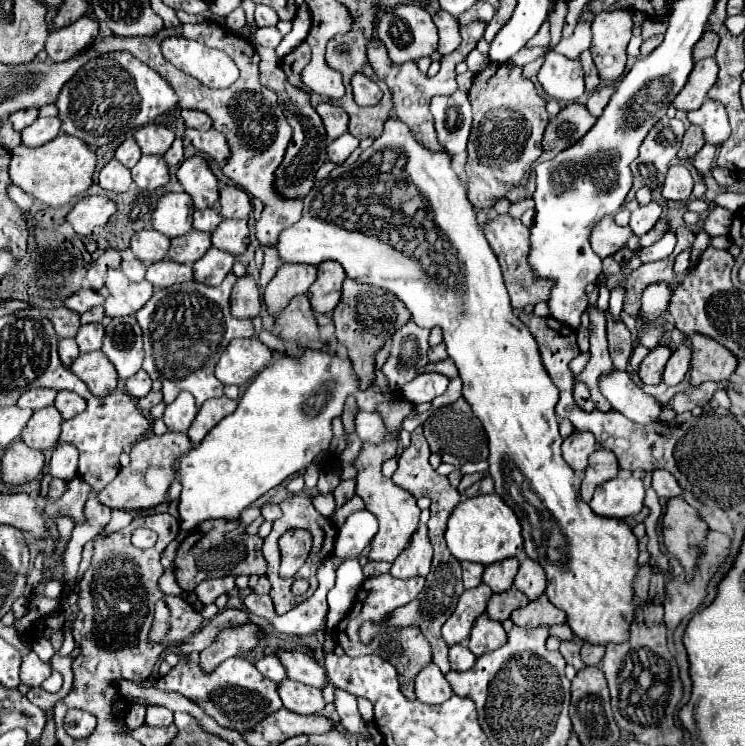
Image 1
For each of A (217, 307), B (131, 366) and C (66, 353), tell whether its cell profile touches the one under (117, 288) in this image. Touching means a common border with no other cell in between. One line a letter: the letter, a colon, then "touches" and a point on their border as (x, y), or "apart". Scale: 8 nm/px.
A: touches (145, 302)
B: touches (123, 316)
C: apart

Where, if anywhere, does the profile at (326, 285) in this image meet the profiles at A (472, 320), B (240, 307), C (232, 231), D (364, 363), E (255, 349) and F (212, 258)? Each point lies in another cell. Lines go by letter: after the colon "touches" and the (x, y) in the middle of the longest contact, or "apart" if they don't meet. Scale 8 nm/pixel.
A: touches (336, 262)
B: apart
C: apart
D: touches (340, 297)
E: apart
F: apart

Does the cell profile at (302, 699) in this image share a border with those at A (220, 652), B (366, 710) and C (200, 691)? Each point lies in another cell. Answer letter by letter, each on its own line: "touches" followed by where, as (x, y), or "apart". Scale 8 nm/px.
A: apart
B: apart
C: touches (279, 695)

